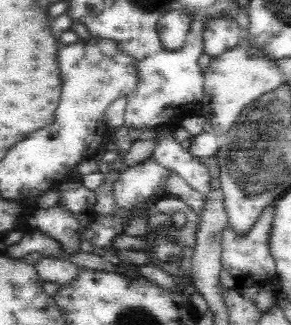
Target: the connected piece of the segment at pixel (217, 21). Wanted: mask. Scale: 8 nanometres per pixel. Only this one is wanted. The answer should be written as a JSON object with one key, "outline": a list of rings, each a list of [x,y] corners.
{"outline":[[[214,18],[205,24],[203,38],[204,53],[212,59],[235,49],[241,42],[241,30],[232,18]]]}

